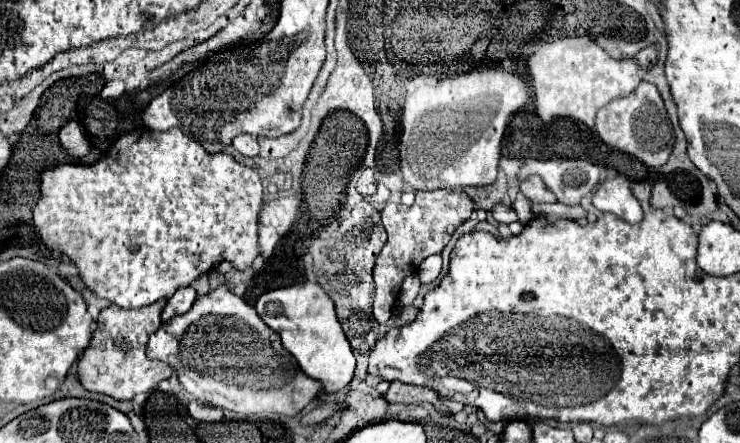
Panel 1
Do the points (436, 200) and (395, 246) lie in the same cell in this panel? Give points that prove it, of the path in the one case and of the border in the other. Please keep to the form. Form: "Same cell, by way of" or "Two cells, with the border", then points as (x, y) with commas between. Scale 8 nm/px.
Same cell, by way of (418, 227), (411, 221), (407, 227)

